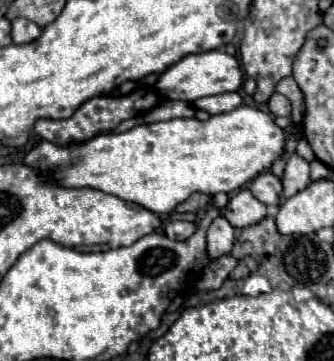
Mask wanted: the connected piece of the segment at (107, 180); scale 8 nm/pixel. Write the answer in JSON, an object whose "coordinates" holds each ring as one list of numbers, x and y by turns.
{"coordinates":[[241,105,229,113,219,113,207,121,199,119,171,119,151,125,137,125,125,133,103,133,85,141,85,145,69,145,65,149,41,141,25,157,25,165,37,169,49,169,53,179,63,187,93,187,103,193,113,193,123,201,133,201,155,213,173,213,191,193,233,193,245,183,253,181,257,173,271,171,273,163,285,153,285,131,275,125,269,113,257,107]]}

